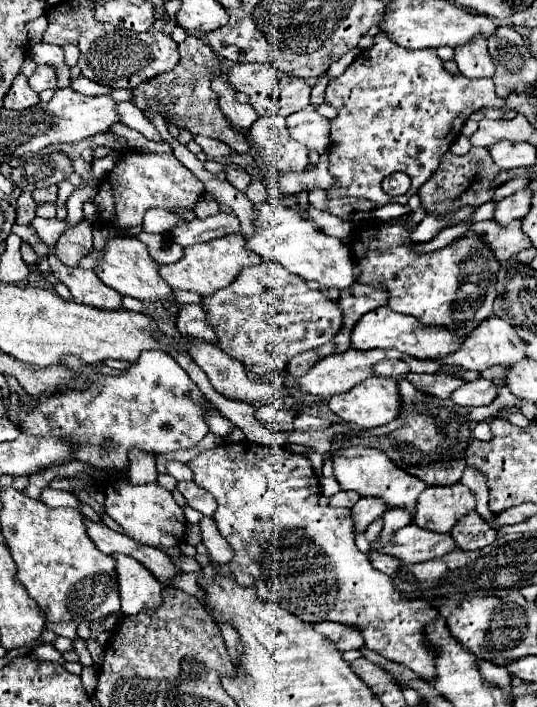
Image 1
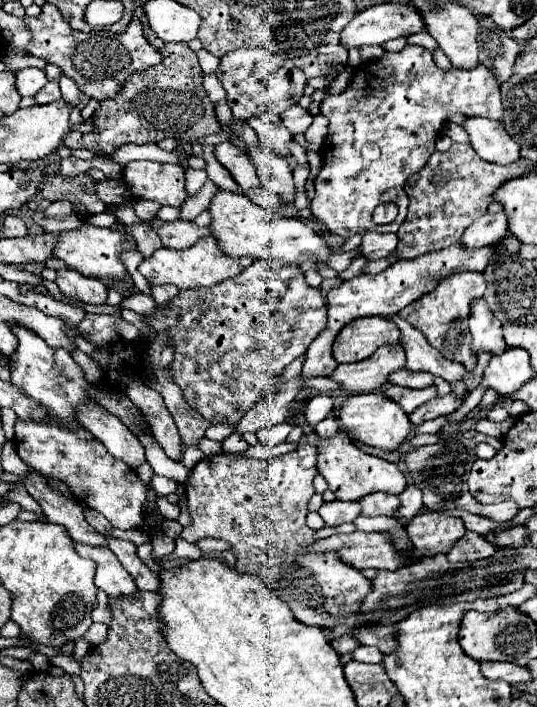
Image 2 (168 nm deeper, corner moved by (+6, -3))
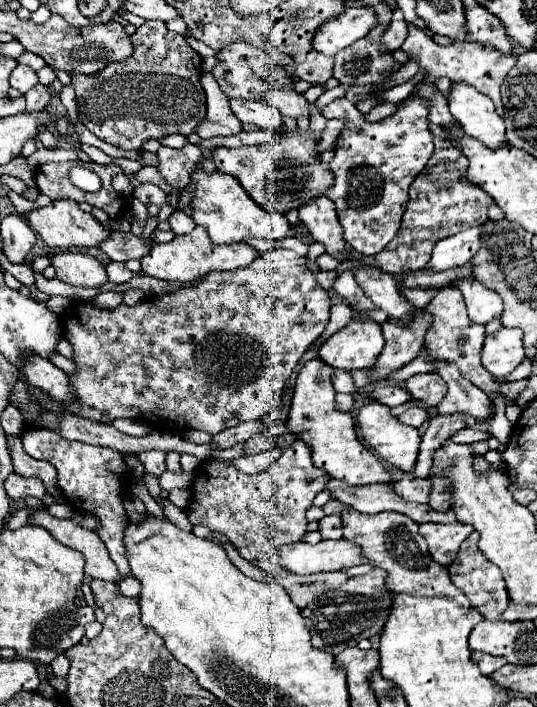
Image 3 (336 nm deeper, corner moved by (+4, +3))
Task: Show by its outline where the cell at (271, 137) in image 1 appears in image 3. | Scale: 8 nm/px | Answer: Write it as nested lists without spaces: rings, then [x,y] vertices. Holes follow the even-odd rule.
[[[230,99],[232,113],[242,123],[254,123],[262,129],[282,129],[282,115],[272,105],[266,105],[266,101],[244,101],[244,99]]]

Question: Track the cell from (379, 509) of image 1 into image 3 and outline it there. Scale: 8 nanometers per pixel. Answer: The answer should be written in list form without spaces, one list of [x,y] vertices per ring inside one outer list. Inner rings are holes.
[[[404,475],[402,481],[394,483],[394,491],[396,491],[402,499],[406,499],[406,501],[428,503],[430,493],[432,493],[432,479],[430,479],[430,477]]]

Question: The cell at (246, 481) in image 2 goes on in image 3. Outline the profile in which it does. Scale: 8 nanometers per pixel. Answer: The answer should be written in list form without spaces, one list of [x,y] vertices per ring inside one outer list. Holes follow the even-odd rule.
[[[294,441],[268,469],[256,475],[240,473],[228,461],[206,459],[194,471],[194,483],[190,487],[192,501],[186,507],[186,513],[192,525],[204,525],[210,531],[226,535],[246,561],[266,571],[276,583],[282,583],[288,589],[292,603],[302,609],[326,589],[338,587],[348,579],[344,571],[316,573],[310,575],[316,579],[314,583],[302,585],[300,581],[306,577],[294,577],[294,573],[286,573],[274,563],[274,549],[278,549],[278,545],[300,541],[306,533],[306,511],[312,507],[314,497],[324,489],[328,479],[326,471],[314,467],[310,461],[310,447],[302,441]]]

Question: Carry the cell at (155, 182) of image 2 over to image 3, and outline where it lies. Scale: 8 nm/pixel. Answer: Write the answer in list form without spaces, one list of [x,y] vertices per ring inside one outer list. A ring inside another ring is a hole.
[[[184,145],[182,149],[170,149],[170,147],[160,147],[158,151],[160,157],[160,173],[162,177],[178,191],[186,189],[190,183],[190,173],[196,169],[202,151],[198,145]]]

